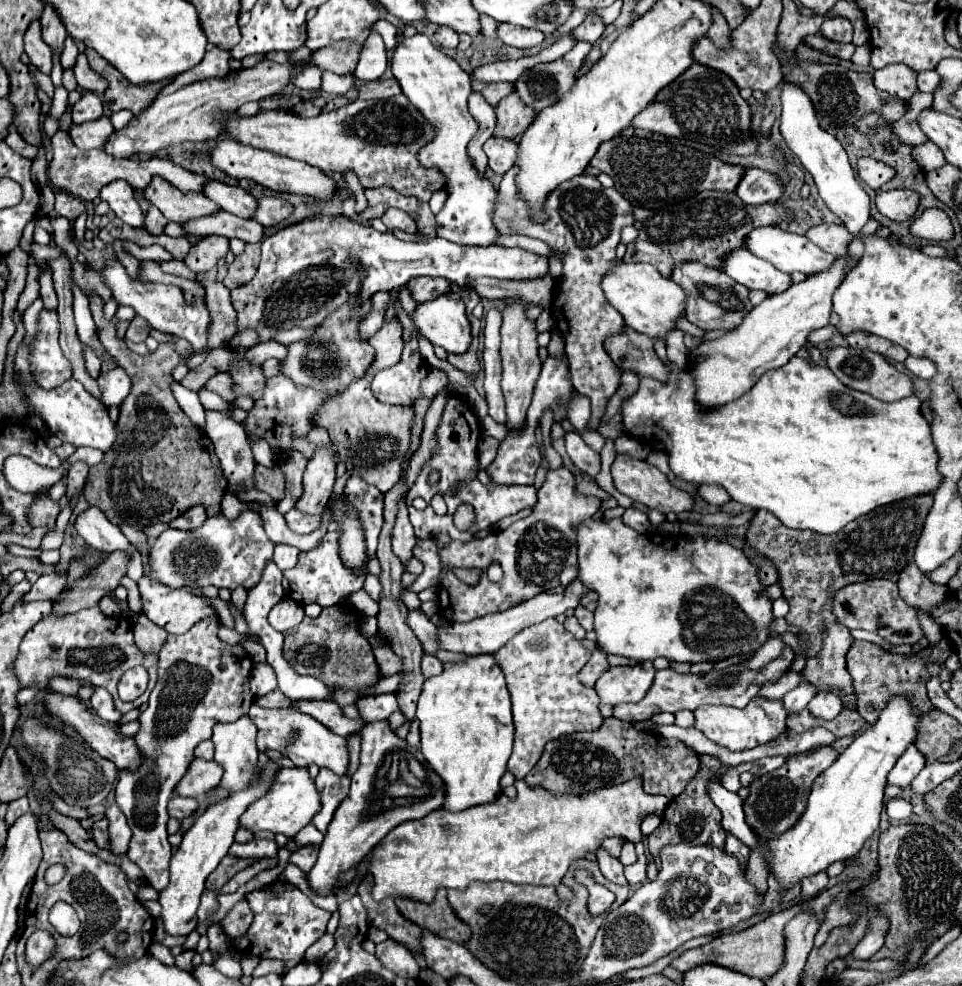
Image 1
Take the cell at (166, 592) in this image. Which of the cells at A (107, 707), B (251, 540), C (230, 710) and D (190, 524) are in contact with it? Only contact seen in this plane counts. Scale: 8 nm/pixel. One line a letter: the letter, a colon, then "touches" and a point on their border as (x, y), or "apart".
A: apart
B: touches (172, 586)
C: touches (192, 626)
D: apart

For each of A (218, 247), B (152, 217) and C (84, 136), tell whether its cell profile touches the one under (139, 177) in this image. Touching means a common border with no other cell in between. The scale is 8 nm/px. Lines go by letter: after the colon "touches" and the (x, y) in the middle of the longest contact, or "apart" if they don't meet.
A: apart
B: apart
C: touches (77, 146)

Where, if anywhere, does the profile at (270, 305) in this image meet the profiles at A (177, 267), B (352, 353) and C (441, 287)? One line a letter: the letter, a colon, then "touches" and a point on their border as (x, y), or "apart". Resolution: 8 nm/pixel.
A: apart
B: touches (339, 308)
C: touches (429, 276)

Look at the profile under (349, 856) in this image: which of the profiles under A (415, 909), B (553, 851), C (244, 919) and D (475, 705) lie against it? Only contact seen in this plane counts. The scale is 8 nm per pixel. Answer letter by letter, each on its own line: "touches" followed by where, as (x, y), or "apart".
A: apart
B: touches (400, 824)
C: apart
D: touches (435, 774)

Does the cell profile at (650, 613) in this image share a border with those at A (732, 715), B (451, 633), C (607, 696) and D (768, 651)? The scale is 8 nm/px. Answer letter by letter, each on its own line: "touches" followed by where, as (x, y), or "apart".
A: apart
B: touches (584, 583)
C: touches (645, 660)
D: touches (757, 649)

